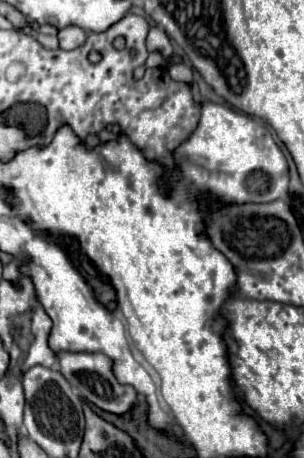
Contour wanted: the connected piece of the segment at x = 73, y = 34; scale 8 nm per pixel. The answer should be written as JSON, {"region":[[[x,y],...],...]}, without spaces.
{"region":[[[65,27],[59,31],[59,45],[65,51],[81,47],[85,43],[85,39],[87,39],[87,33],[79,27]]]}

